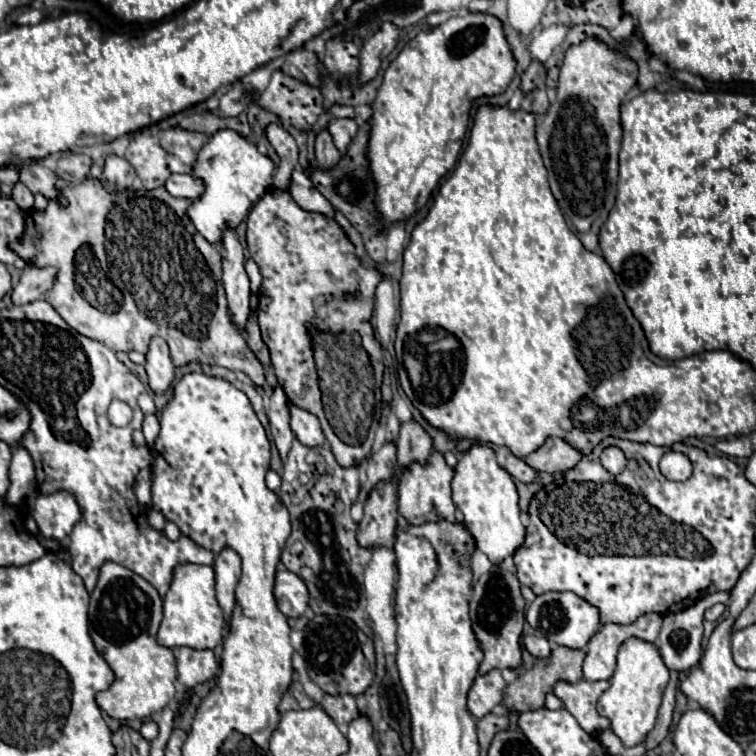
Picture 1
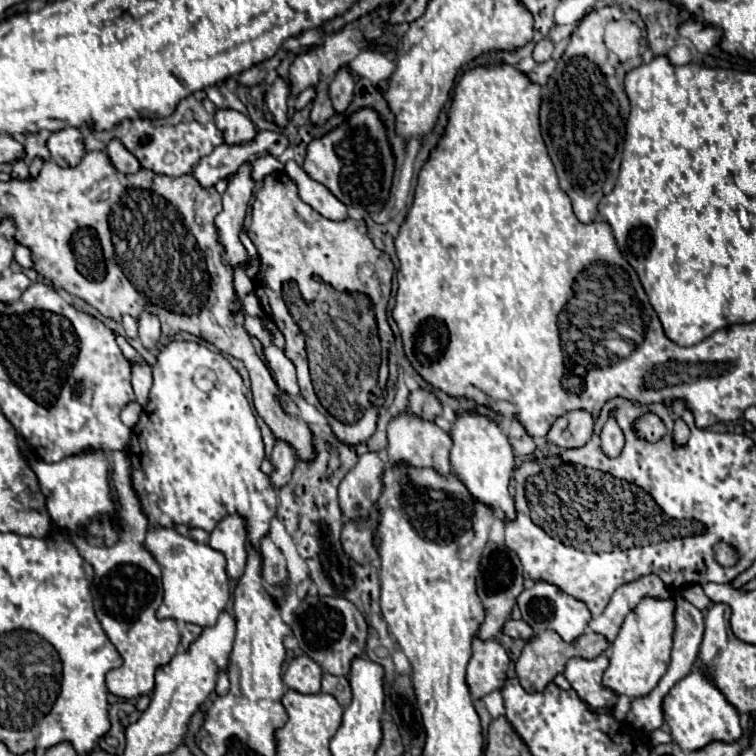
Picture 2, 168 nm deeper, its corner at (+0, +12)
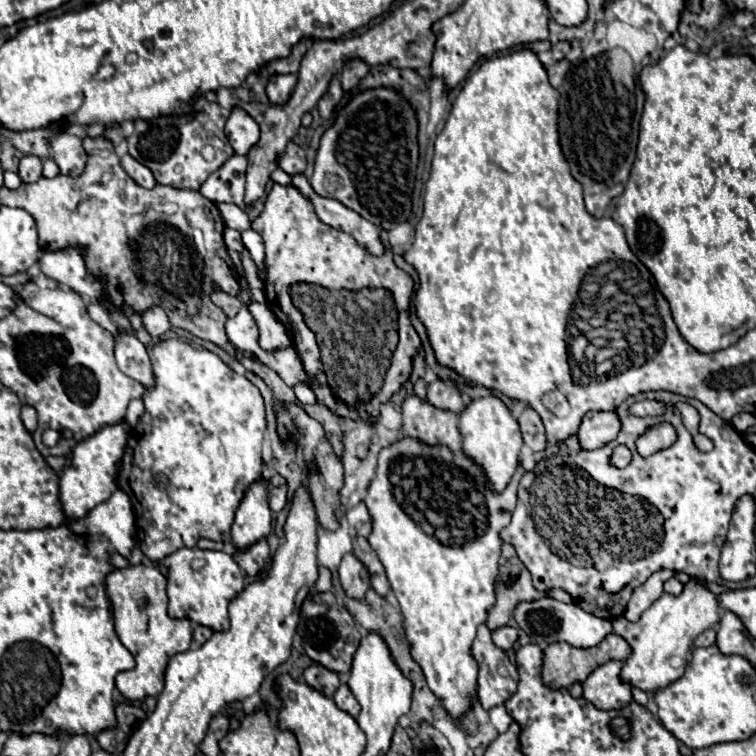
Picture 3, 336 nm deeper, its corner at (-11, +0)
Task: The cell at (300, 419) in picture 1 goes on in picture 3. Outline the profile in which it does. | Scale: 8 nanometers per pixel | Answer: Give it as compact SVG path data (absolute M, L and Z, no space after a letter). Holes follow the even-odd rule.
M251 304L251 314L259 326L259 346L265 352L277 352L291 346L291 338L283 324L273 316L267 304Z

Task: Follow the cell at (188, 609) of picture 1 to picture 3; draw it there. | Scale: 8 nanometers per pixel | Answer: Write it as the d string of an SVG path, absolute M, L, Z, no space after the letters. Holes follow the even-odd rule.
M181 548L159 562L159 570L167 578L169 596L169 616L189 618L213 632L225 632L229 628L227 608L231 600L243 590L243 576L239 564L227 552L201 550L201 548Z

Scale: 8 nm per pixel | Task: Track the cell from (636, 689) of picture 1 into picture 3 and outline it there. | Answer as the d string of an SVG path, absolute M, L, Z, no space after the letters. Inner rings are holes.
M691 580L685 584L685 590L679 596L663 594L659 600L643 612L639 622L627 622L623 616L613 620L613 630L627 640L633 654L623 662L621 682L639 688L643 692L657 692L659 688L667 688L683 676L687 668L687 660L691 654L693 640L719 624L719 604L717 596L709 592L699 580Z

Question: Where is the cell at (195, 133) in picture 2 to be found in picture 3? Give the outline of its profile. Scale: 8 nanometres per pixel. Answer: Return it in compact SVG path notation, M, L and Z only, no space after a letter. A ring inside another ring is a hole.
M199 98L193 104L193 112L187 116L161 116L151 122L137 120L133 136L127 138L129 154L153 172L157 184L199 190L201 184L209 178L209 174L215 172L227 158L235 154L227 136L223 134L223 126L227 118L229 118L229 112L223 110L219 104L211 104L209 100ZM205 144L211 144L217 150L217 156L213 162L207 162L201 156L201 148Z

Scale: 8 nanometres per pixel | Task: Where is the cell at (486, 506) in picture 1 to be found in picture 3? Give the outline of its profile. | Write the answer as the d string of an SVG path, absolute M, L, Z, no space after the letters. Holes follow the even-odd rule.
M495 396L473 400L459 416L459 432L463 436L463 454L483 468L493 492L503 492L519 466L519 452L523 446L519 424L513 420L511 412Z

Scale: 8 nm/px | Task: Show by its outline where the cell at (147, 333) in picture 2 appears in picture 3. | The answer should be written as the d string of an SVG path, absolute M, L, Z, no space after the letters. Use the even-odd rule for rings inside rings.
M153 306L147 312L141 314L143 316L143 326L145 330L153 336L153 338L161 338L165 332L171 330L171 324L167 320L167 314L161 306Z

